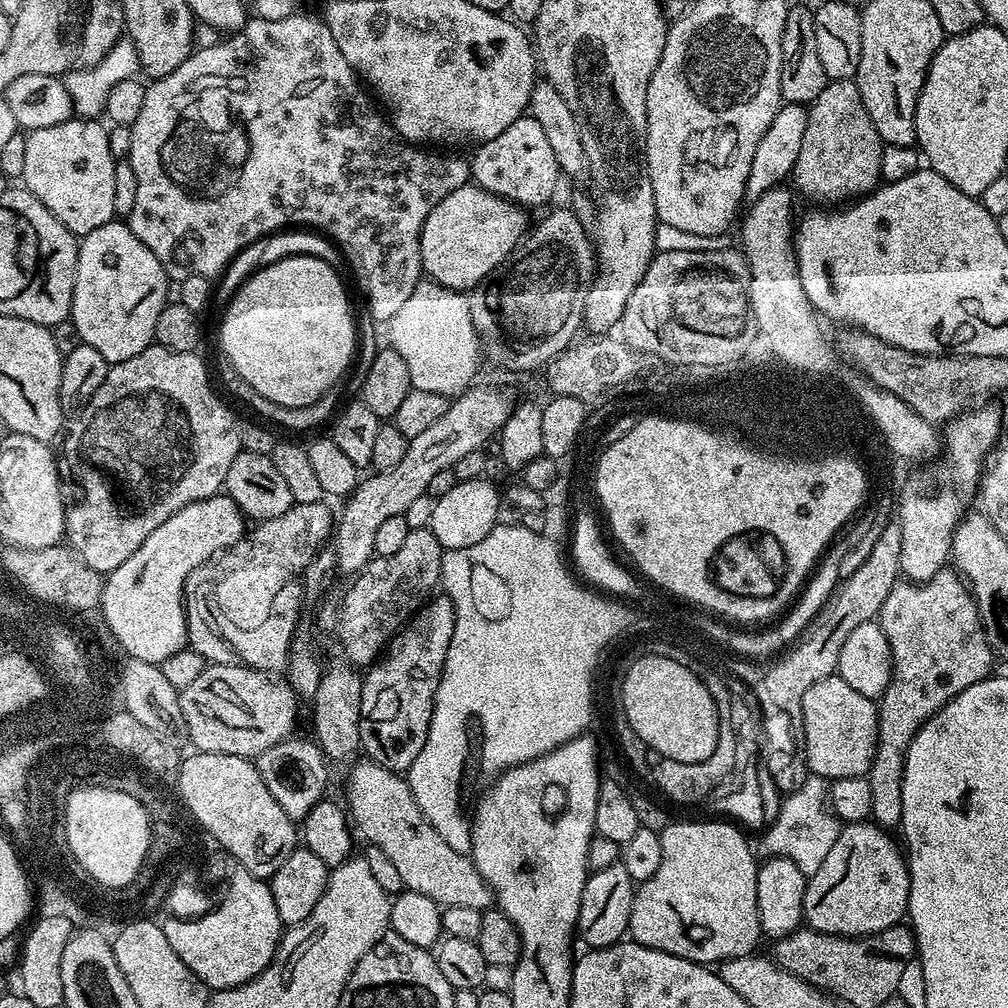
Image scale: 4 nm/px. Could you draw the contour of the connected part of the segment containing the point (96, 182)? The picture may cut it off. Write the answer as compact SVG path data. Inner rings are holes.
M73 118L62 122L58 126L46 126L45 128L33 128L26 135L26 162L22 166L23 187L33 192L70 230L77 238L90 234L90 230L98 230L98 226L113 223L116 211L114 210L114 170L118 160L112 156L110 142L108 141L109 129L100 125L96 118Z

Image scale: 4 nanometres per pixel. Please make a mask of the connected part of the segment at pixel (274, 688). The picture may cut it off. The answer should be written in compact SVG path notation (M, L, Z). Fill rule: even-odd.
M235 662L232 665L208 664L194 682L180 692L186 736L192 739L191 747L198 752L230 754L245 758L258 757L295 733L292 731L296 728L296 715L300 712L299 703L301 704L301 701L296 690L287 679L273 678L269 673L249 668L243 662Z

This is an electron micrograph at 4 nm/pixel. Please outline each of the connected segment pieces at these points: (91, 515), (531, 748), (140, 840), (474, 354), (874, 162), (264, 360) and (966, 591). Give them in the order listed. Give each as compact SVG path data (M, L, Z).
M153 343L151 348L142 350L142 354L134 354L134 358L126 358L126 362L111 365L98 390L94 390L94 398L90 398L79 416L71 421L72 429L63 437L64 449L58 452L58 467L60 469L60 479L65 485L73 484L80 491L81 500L69 499L66 504L64 516L64 526L66 529L66 540L72 549L76 551L77 557L88 564L96 573L107 574L114 571L166 518L170 518L178 510L185 508L187 504L193 504L199 500L205 500L217 495L223 489L226 482L226 470L230 470L230 462L234 462L236 455L242 450L240 447L240 425L238 416L235 416L222 401L216 397L216 392L212 389L212 384L208 381L208 368L204 365L204 360L196 352L179 352L163 348L161 344Z
M500 522L500 523L497 523L497 526L496 526L496 528L495 528L495 529L494 529L494 530L490 530L490 534L486 534L486 538L482 538L482 542L474 542L474 546L466 546L466 547L465 547L465 548L450 548L450 549L447 549L447 551L445 551L445 553L444 553L444 557L443 557L443 558L442 558L442 574L441 574L441 575L440 575L440 582L441 582L441 585L442 585L442 592L443 592L443 595L445 595L445 596L449 596L449 597L450 597L450 598L451 598L451 599L452 599L452 605L453 605L453 606L454 606L454 638L450 638L450 650L446 650L446 662L445 662L445 663L444 663L444 669L443 669L443 670L442 670L442 678L441 678L441 679L440 679L440 685L439 685L439 686L438 686L438 690L437 690L437 691L436 691L436 704L435 704L435 706L433 706L433 707L432 707L432 721L431 721L431 722L430 722L430 730L429 730L429 731L428 731L428 737L427 737L427 738L426 738L426 746L422 746L422 754L418 754L418 758L414 758L414 762L413 762L413 763L412 763L412 764L411 764L411 766L410 766L410 767L409 767L409 768L408 768L408 770L407 770L407 773L406 773L406 779L407 779L407 781L408 781L408 785L409 785L409 786L410 786L410 790L411 790L411 791L412 791L412 793L413 793L413 794L414 794L414 798L415 798L415 799L416 799L416 801L417 801L417 802L418 802L418 810L422 810L422 814L423 814L423 815L424 815L424 817L426 817L426 818L427 818L427 820L428 820L428 821L429 821L429 822L430 822L430 826L434 826L434 830L438 830L438 834L442 834L442 839L443 839L443 840L445 840L445 842L447 842L447 843L448 843L448 844L452 844L452 846L453 846L453 848L454 848L454 850L456 850L456 851L458 851L458 852L462 852L462 853L467 853L467 852L468 852L468 851L469 851L469 849L471 849L471 846L472 846L472 830L471 830L471 827L470 827L470 820L469 820L469 817L468 817L468 816L467 816L467 815L466 815L466 816L465 816L465 817L464 817L464 808L463 808L463 806L462 806L462 805L460 805L460 783L462 783L462 782L463 782L463 780L464 780L464 767L466 767L466 766L467 766L467 764L468 764L468 759L470 759L470 758L471 758L471 756L472 756L472 748L480 748L480 768L481 768L481 770L482 770L482 771L484 771L484 772L492 772L492 773L491 773L491 774L499 774L499 773L501 773L501 772L503 772L503 771L504 771L504 769L506 769L506 768L517 768L517 766L519 766L519 765L520 765L520 764L525 764L525 763L526 763L526 762L530 762L530 761L531 761L531 760L537 760L537 758L538 758L538 757L539 757L539 756L541 756L541 755L542 755L542 754L546 754L546 753L547 753L547 752L549 752L549 751L550 751L550 750L554 750L554 749L555 749L555 748L557 748L557 747L558 747L558 746L562 746L562 745L563 745L563 744L564 744L564 743L565 743L565 742L567 742L567 741L568 741L568 740L573 740L573 739L574 739L574 737L576 737L576 736L578 736L578 735L581 735L581 733L583 733L583 732L584 732L584 731L585 731L585 729L587 729L587 728L584 728L584 727L586 727L586 726L587 726L587 724L588 724L588 723L593 723L593 720L594 720L594 718L593 718L593 717L592 717L592 715L591 715L591 714L590 714L590 710L589 710L589 709L588 709L588 668L590 668L590 667L591 667L591 666L592 666L592 664L591 664L591 662L592 662L592 659L593 659L593 658L594 658L594 654L596 654L596 653L597 653L597 651L598 651L598 650L599 650L599 649L600 649L600 648L601 648L601 645L605 645L605 640L609 640L609 637L610 637L610 634L612 634L612 633L614 633L614 630L615 630L615 628L616 628L616 624L617 624L617 619L618 619L618 613L617 613L617 611L616 611L616 609L615 609L615 608L614 608L614 607L612 607L612 606L611 606L611 605L609 605L609 603L608 603L608 600L607 600L607 598L598 598L598 597L597 597L597 596L596 596L596 595L594 595L594 593L593 593L593 592L592 592L592 591L590 591L590 589L589 589L589 588L588 588L588 587L586 587L586 586L585 586L585 585L583 585L583 584L581 584L581 583L580 583L580 581L579 581L579 579L577 579L577 577L576 577L576 576L575 576L575 575L574 575L574 572L573 572L573 569L572 569L572 568L571 568L571 567L570 567L570 564L569 564L569 561L568 561L568 560L567 560L567 559L566 559L566 556L565 556L565 560L566 560L566 561L564 561L564 556L563 556L563 554L562 554L562 553L560 553L560 548L559 548L559 546L558 546L558 545L556 545L556 544L555 544L555 542L554 542L554 541L552 541L552 540L547 540L547 538L546 538L546 537L547 537L547 535L544 535L544 534L541 534L541 533L539 533L539 532L535 532L535 531L534 531L534 530L526 530L526 529L525 529L525 528L524 528L524 526L523 526L523 524L521 524L521 523L519 523L519 522L513 522L513 524L504 524L504 523L505 523L505 522Z
M91 786L77 787L72 796L72 808L66 810L66 823L68 823L68 832L72 832L71 851L75 858L105 889L113 890L126 887L144 866L149 845L152 842L153 825L143 806L130 795L114 789Z
M425 279L406 298L402 310L387 321L390 346L402 354L410 370L410 382L418 390L434 390L455 398L473 387L476 367L482 360L482 341L470 314L468 296L452 288L443 288L435 280Z
M855 79L829 80L822 94L807 109L806 134L791 175L796 180L795 191L800 191L808 200L821 200L824 206L851 202L873 192L881 183L885 143L874 122L870 122L866 106L862 106L862 94L858 94Z
M307 255L286 257L253 273L227 301L228 309L225 310L224 321L220 324L220 348L224 351L225 358L232 363L233 370L240 375L239 379L254 390L258 390L262 398L270 398L270 402L278 402L282 406L310 406L310 402L322 398L322 394L333 391L337 387L335 384L343 378L348 363L350 365L353 363L354 353L358 348L358 327L354 314L352 316L352 308L348 305L348 292L344 289L338 273L340 272L335 267L320 261L318 257Z
M944 567L941 572L934 574L934 578L930 578L925 584L917 584L915 582L898 582L890 590L890 594L886 594L886 602L882 602L882 610L878 617L880 628L886 634L886 638L890 642L890 650L892 651L892 681L890 686L885 690L884 695L878 701L878 715L880 717L880 726L876 731L876 754L869 766L866 778L870 782L871 799L873 802L871 819L879 824L885 830L896 830L900 827L900 819L902 818L902 778L904 777L904 756L908 753L908 747L912 739L918 734L918 730L926 723L932 715L938 710L942 710L942 706L946 706L958 694L962 694L962 690L966 690L966 686L974 686L974 682L982 682L988 679L993 671L992 660L994 661L994 653L988 644L988 639L984 633L984 623L980 621L980 611L976 609L976 600L959 572L951 567Z

